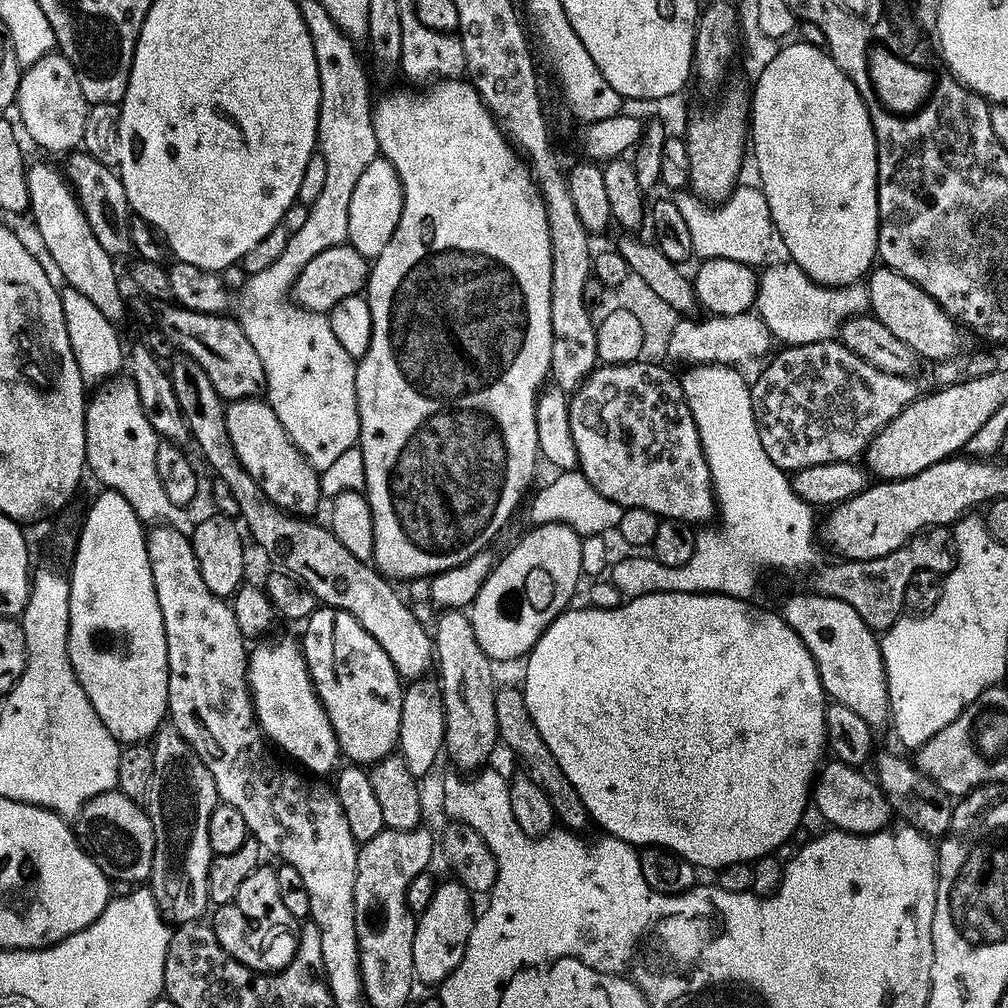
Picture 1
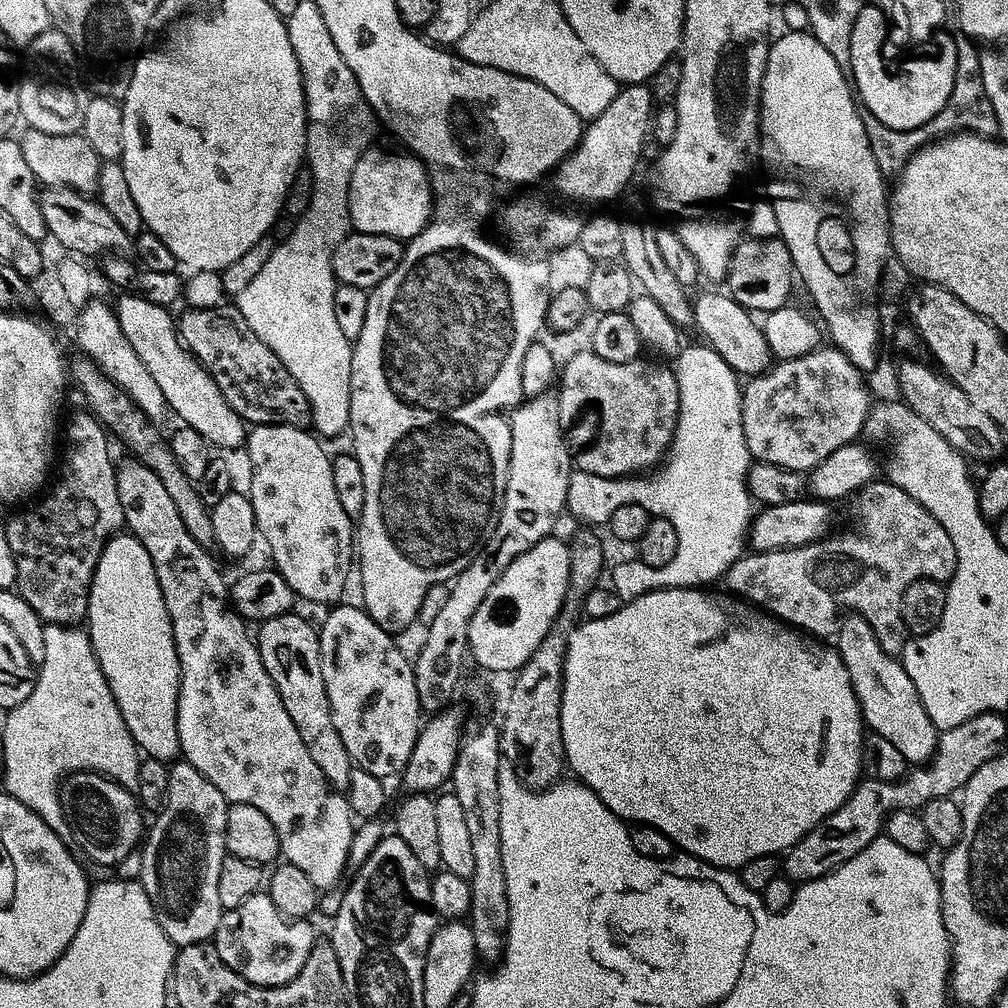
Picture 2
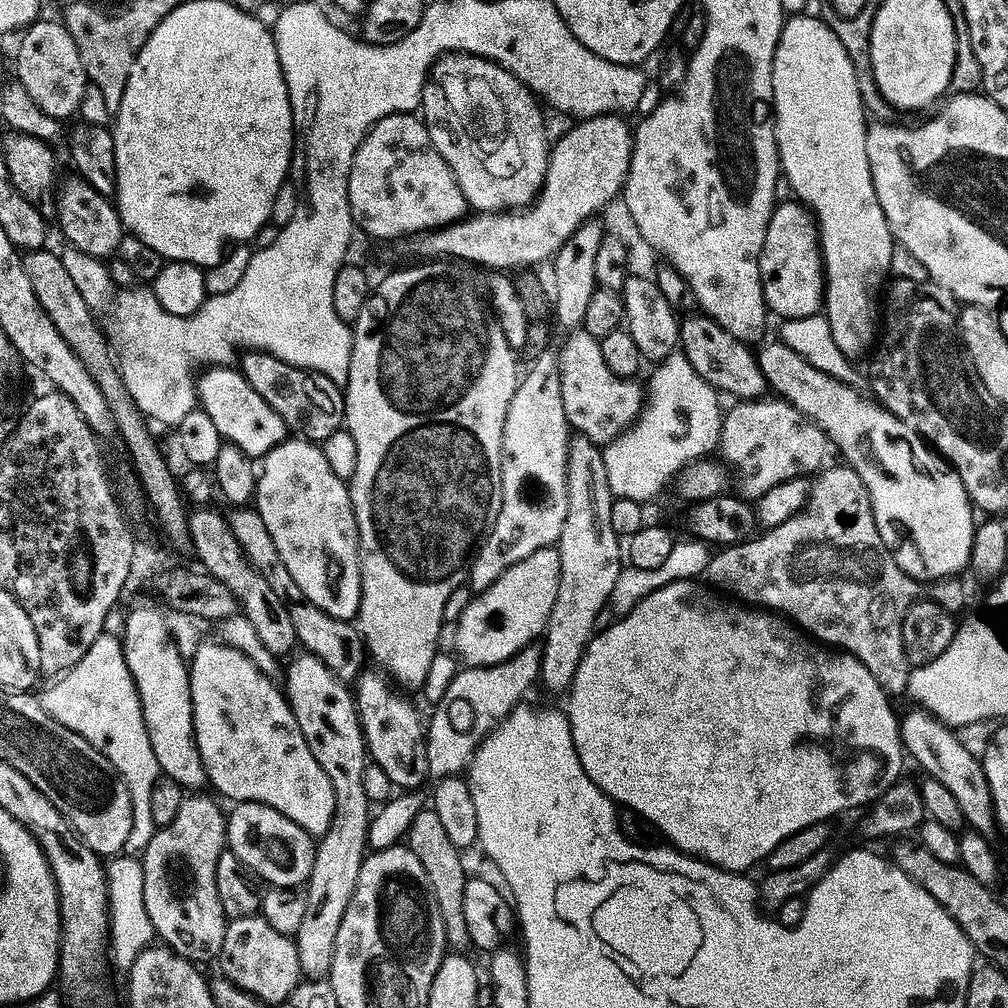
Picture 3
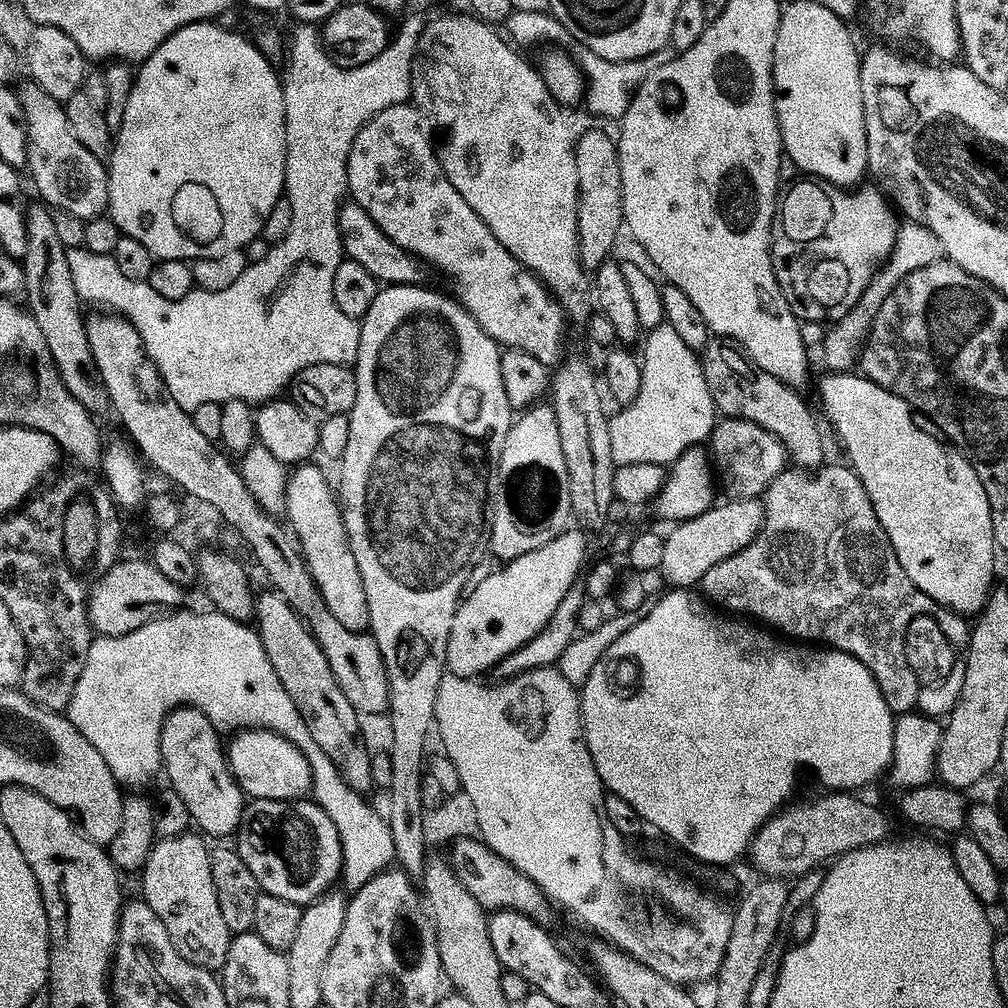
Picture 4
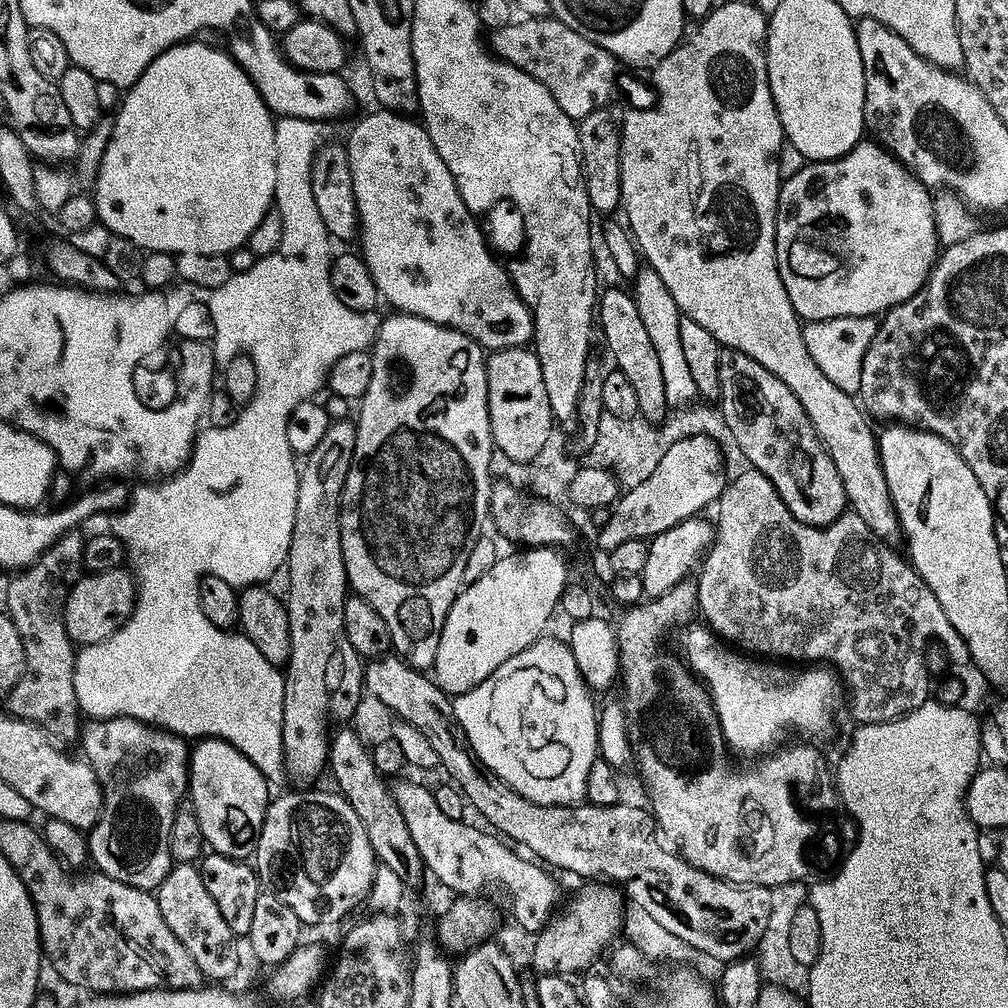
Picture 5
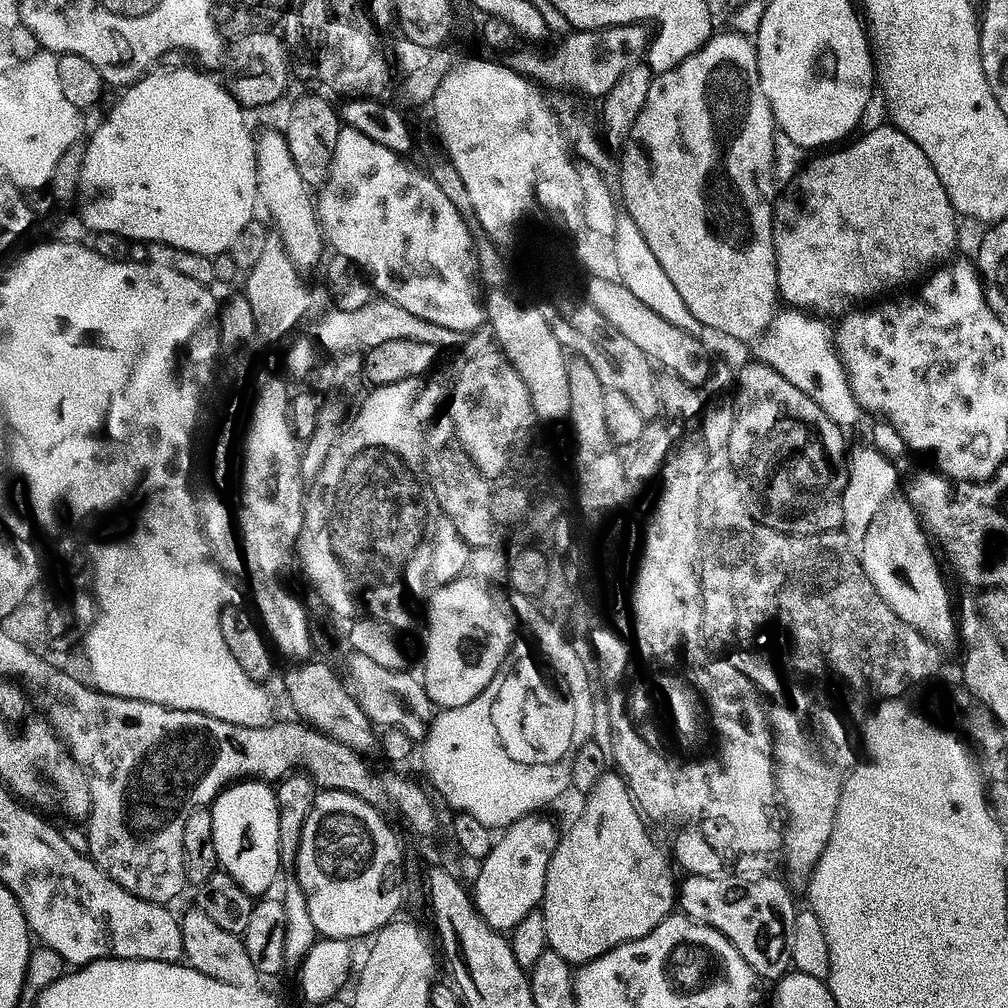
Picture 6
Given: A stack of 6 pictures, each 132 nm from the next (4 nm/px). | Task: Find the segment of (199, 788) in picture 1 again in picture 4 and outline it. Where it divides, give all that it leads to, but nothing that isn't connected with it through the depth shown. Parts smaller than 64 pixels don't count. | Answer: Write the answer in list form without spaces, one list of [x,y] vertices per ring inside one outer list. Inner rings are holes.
[[[195,835],[179,836],[157,843],[142,869],[142,899],[150,906],[150,910],[154,910],[154,914],[158,914],[158,918],[162,918],[162,926],[166,926],[178,954],[182,954],[186,962],[216,974],[223,969],[230,954],[233,934],[222,919],[222,909],[218,907],[212,856],[203,844],[205,841]]]

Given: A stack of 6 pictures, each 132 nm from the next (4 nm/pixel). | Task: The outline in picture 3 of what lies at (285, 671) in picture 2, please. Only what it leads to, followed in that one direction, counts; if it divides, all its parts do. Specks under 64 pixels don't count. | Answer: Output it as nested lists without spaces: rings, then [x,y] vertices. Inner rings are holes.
[[[305,650],[299,654],[301,656],[293,655],[286,664],[286,699],[294,718],[298,718],[298,726],[302,726],[310,754],[314,754],[318,766],[326,770],[326,778],[330,778],[336,799],[334,820],[330,822],[328,833],[319,841],[312,877],[306,885],[306,918],[302,921],[302,930],[298,930],[294,938],[301,973],[309,981],[320,982],[332,975],[338,930],[342,930],[342,918],[346,918],[346,910],[354,898],[362,866],[370,852],[368,830],[374,808],[366,794],[364,775],[370,757],[353,689],[339,680],[318,657]]]

